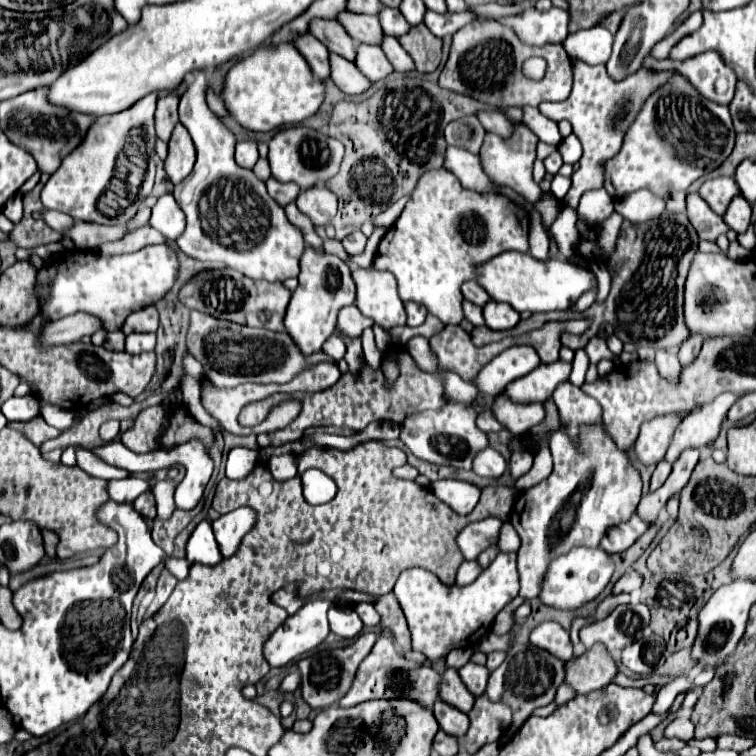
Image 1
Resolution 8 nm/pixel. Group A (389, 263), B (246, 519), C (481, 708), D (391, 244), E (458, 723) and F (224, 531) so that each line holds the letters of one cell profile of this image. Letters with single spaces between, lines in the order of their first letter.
A D
B F
C
E

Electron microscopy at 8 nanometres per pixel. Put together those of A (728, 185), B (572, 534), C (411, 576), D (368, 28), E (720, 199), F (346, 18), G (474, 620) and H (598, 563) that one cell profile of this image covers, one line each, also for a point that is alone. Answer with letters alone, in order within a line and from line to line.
A E
B
C G
D F
H

